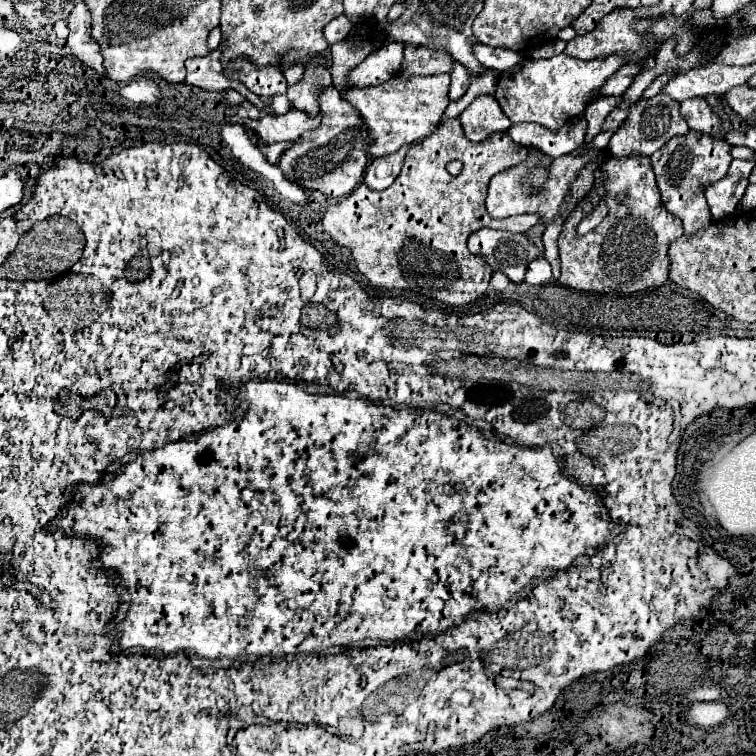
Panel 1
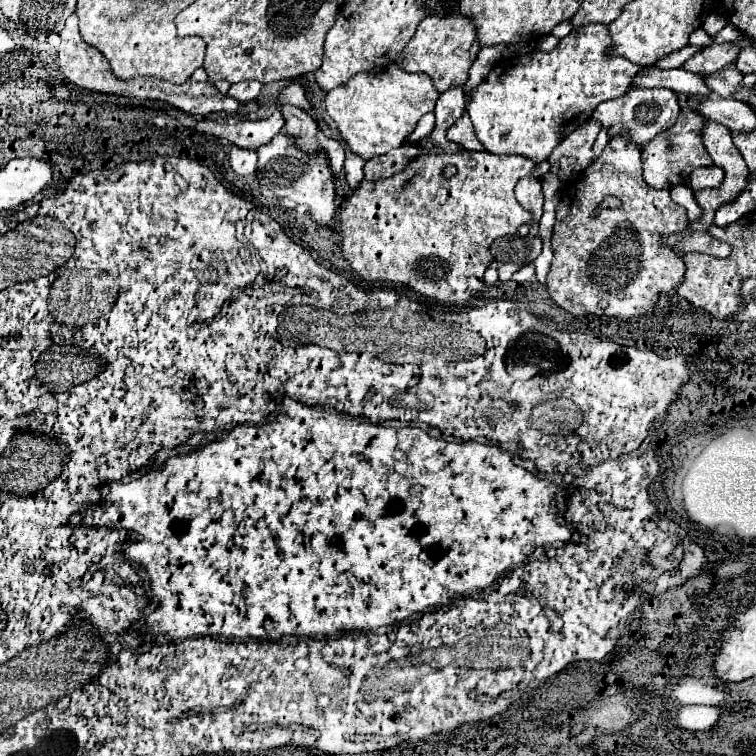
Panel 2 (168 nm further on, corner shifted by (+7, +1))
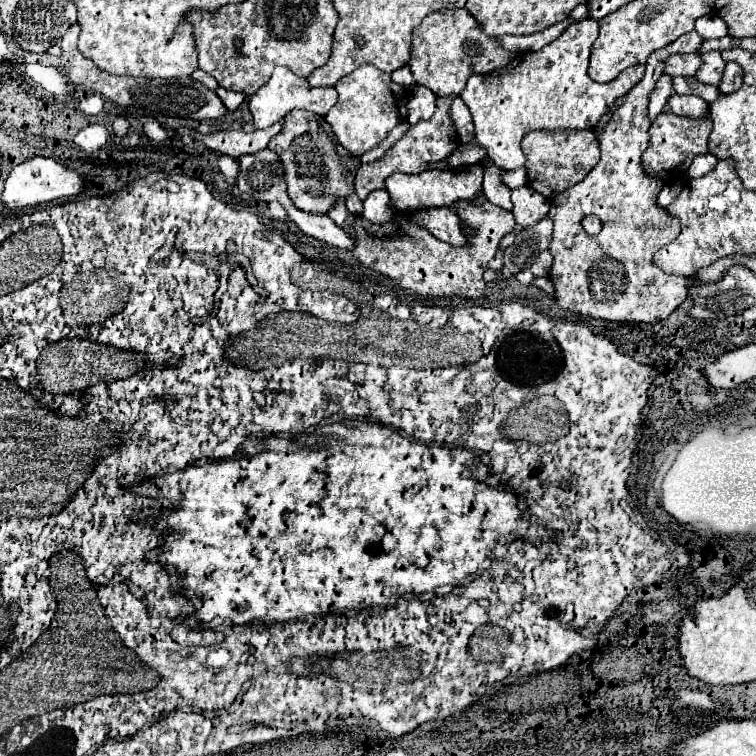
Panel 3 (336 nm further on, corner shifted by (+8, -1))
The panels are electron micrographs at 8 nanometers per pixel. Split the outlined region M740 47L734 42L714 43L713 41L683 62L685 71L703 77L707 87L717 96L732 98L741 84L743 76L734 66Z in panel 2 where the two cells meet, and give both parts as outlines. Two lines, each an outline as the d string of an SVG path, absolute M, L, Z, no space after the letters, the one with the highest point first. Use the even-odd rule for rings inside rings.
M712 41L705 46L705 49L699 50L698 53L685 60L682 68L687 72L704 77L724 69L728 64L734 64L739 51L740 47L734 42L719 44Z
M728 64L724 69L707 74L703 77L707 87L712 89L717 96L724 98L732 98L734 92L741 84L743 76L738 72L734 64Z

